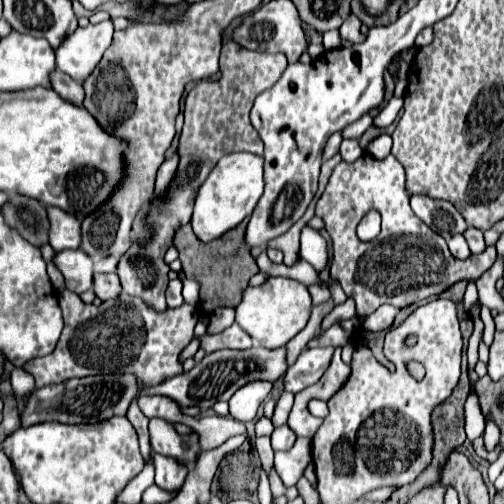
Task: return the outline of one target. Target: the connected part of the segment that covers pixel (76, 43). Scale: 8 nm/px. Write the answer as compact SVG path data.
M112 22L88 24L86 28L78 26L62 40L56 50L58 70L66 72L76 82L84 82L108 50L112 42L112 32Z

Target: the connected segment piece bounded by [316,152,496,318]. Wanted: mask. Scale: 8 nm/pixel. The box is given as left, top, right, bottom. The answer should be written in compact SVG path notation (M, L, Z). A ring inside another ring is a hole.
M366 152L352 166L340 162L322 192L322 200L318 198L316 216L322 216L326 222L334 246L330 276L340 282L346 296L354 298L358 318L370 316L382 304L404 308L438 296L460 280L476 282L496 262L494 246L468 260L456 260L450 254L442 236L432 232L412 212L410 196L406 194L406 174L394 156L376 160ZM368 210L382 214L382 232L374 240L362 242L356 236L356 226Z

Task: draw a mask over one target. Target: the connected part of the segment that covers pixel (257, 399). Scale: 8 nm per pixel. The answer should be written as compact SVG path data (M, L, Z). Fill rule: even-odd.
M248 382L230 398L230 416L240 422L250 422L256 418L256 412L268 392L272 390L270 382Z

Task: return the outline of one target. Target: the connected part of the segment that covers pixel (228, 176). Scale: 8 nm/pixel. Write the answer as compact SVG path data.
M246 152L226 154L224 158L220 158L220 162L210 172L210 176L198 188L194 202L194 214L190 224L200 242L212 242L220 238L222 234L236 228L246 216L252 214L256 202L264 192L262 162L264 160L260 156L252 156Z

